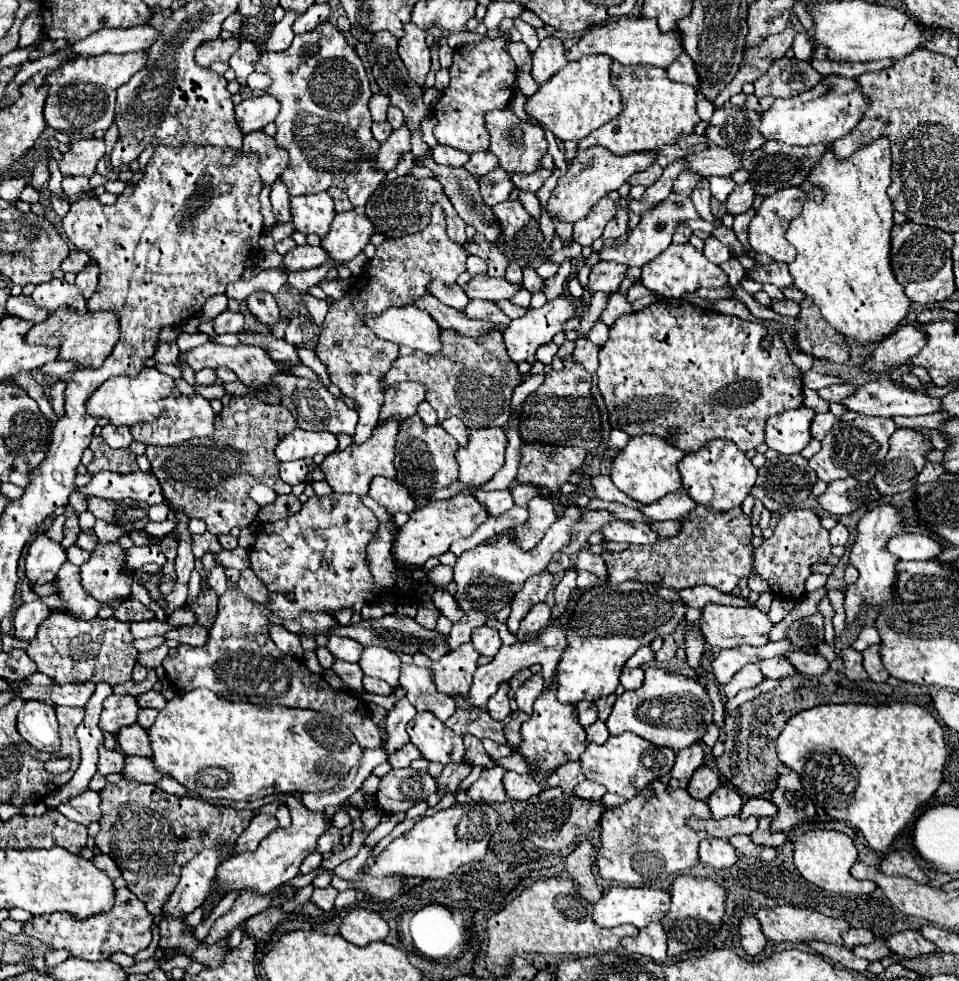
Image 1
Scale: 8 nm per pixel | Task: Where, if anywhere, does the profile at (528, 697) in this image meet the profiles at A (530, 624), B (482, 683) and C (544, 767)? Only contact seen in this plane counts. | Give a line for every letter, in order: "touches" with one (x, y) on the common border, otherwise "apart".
A: apart
B: touches (543, 682)
C: touches (533, 703)

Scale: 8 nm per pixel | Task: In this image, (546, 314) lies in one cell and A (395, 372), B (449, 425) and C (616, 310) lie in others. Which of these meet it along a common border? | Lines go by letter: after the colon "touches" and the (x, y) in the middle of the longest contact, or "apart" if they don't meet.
A: touches (506, 351)
B: apart
C: apart

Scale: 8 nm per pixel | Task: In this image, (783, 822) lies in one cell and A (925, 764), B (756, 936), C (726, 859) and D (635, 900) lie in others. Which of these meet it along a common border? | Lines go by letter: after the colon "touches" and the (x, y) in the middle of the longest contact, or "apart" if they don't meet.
A: touches (804, 789)
B: apart
C: apart
D: apart

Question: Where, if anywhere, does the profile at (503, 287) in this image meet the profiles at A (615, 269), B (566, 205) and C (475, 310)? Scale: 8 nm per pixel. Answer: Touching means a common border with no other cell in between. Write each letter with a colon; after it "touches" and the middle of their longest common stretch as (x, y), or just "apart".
A: apart
B: apart
C: touches (483, 299)

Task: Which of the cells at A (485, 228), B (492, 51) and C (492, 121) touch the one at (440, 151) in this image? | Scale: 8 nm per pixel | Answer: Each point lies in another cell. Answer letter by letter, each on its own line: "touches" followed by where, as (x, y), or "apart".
A: touches (444, 164)
B: touches (453, 147)
C: apart

